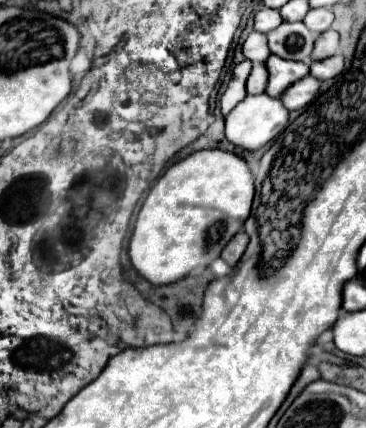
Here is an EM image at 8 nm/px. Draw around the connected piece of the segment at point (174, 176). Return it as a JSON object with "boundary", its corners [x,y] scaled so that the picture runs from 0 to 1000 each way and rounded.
{"boundary":[[[546,350],[464,388],[410,439],[350,570],[361,626],[415,668],[503,654],[536,626],[568,626],[617,565],[661,537],[694,463],[678,383],[607,350]]]}

